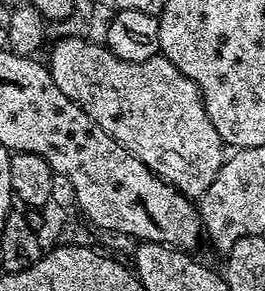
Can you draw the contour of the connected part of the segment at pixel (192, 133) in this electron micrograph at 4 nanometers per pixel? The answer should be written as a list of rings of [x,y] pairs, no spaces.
[[[60,37],[56,42],[56,46],[51,50],[51,59],[46,59],[45,62],[53,76],[53,84],[57,84],[57,88],[61,88],[61,92],[65,92],[69,100],[79,105],[101,129],[109,132],[113,140],[122,144],[157,177],[171,183],[188,198],[201,199],[224,164],[225,143],[221,136],[217,136],[217,128],[213,128],[209,112],[205,112],[199,89],[168,58],[162,56],[130,62],[118,58],[106,45],[99,43],[98,46],[91,38]]]

